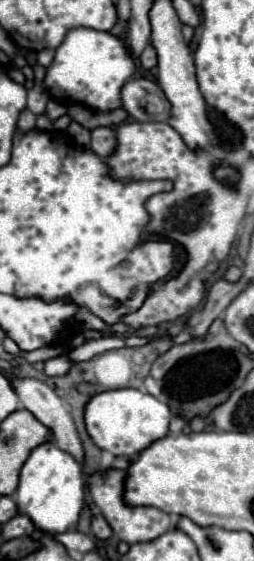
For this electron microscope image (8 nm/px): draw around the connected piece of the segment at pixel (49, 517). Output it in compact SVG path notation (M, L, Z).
M52 439L38 445L22 465L20 483L16 489L16 505L38 529L46 533L62 533L74 527L84 505L84 477L80 463L70 453L56 447Z

